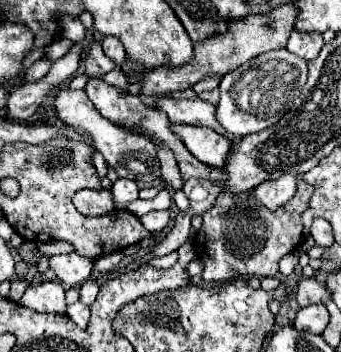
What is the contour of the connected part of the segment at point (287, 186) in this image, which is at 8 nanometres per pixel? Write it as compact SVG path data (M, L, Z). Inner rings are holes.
M283 174L277 180L259 184L251 194L257 198L257 202L267 206L269 210L277 210L279 206L283 206L293 198L295 184L297 184L297 178L293 174Z

